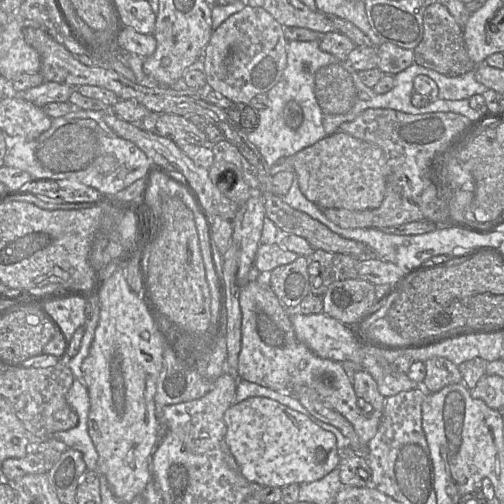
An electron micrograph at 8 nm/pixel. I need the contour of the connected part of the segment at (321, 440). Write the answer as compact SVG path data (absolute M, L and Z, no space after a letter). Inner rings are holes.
M249 397L232 404L224 413L225 440L241 474L260 486L282 488L323 478L338 468L336 437L306 415L267 397Z

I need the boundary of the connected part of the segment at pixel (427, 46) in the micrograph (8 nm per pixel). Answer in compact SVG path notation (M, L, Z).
M436 2L425 8L423 29L423 38L413 50L415 63L446 76L459 76L474 69L475 64L467 54L463 28L443 4Z

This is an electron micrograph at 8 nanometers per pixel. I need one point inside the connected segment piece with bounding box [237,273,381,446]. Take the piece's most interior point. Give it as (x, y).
(271, 355)

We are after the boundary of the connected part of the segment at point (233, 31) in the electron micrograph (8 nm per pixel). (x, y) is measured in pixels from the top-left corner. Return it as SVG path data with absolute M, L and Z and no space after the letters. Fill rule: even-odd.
M245 6L212 32L203 54L204 73L210 89L233 103L249 103L255 96L266 94L281 79L287 65L287 41L283 26L263 7Z

